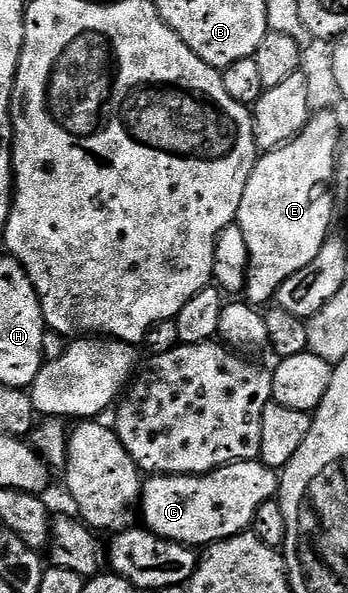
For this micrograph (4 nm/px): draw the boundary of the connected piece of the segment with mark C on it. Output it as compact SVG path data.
M257 460L255 461L237 461L233 465L224 465L218 469L212 469L210 473L202 473L200 475L153 475L148 478L142 484L141 487L141 499L139 502L139 517L143 520L144 528L153 533L157 537L162 537L168 541L178 541L181 545L187 545L190 547L208 547L213 544L214 541L222 541L228 537L234 537L240 533L246 532L252 526L255 519L255 511L259 511L261 506L261 497L265 497L265 493L269 493L269 489L279 489L279 481L269 481L269 485L261 485L261 473L266 473L267 466L263 466L261 469L257 469Z

